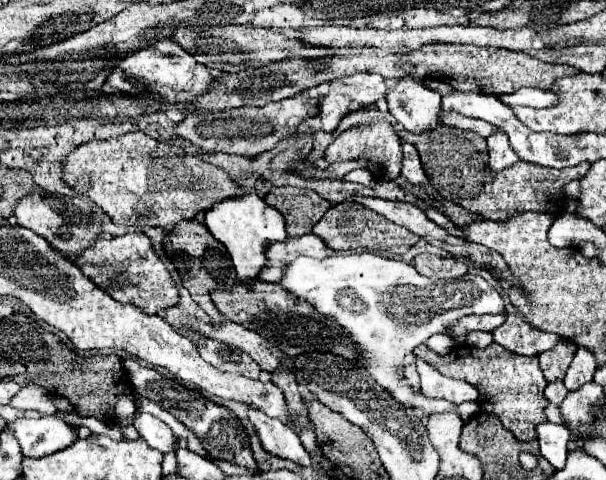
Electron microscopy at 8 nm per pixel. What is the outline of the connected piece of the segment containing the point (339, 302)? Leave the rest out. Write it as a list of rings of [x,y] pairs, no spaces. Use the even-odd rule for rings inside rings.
[[[355,252],[355,254],[335,254],[335,256],[329,256],[325,260],[301,256],[285,268],[285,276],[279,284],[283,284],[285,290],[307,300],[311,306],[315,306],[317,312],[331,314],[335,318],[335,322],[339,322],[339,326],[343,326],[345,332],[353,338],[355,346],[361,348],[359,364],[379,384],[387,386],[387,390],[395,398],[399,398],[401,404],[411,404],[415,408],[421,408],[427,414],[457,410],[465,424],[469,418],[480,413],[481,408],[477,402],[467,402],[467,404],[455,406],[455,404],[449,404],[445,400],[429,400],[423,394],[415,394],[415,390],[407,384],[407,380],[403,376],[403,370],[406,369],[407,363],[416,362],[415,346],[427,342],[427,338],[437,334],[437,332],[445,332],[447,324],[455,322],[455,318],[469,316],[469,314],[481,316],[481,314],[503,314],[505,312],[505,302],[503,302],[501,294],[493,286],[489,286],[487,280],[483,280],[477,274],[467,274],[467,276],[471,276],[471,282],[469,280],[451,280],[451,282],[449,280],[435,280],[435,278],[421,276],[415,270],[415,266],[411,266],[407,262],[385,258],[385,256],[379,256],[373,252]]]

